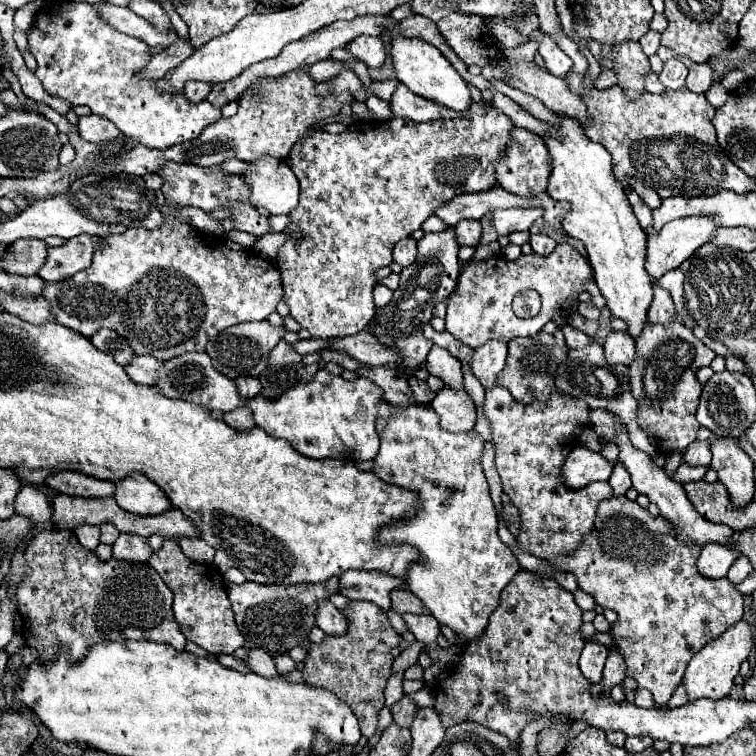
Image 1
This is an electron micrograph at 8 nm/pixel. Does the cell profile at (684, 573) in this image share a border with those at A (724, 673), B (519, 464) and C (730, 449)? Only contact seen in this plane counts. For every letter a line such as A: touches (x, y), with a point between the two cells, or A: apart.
A: touches (706, 644)
B: touches (584, 534)
C: apart

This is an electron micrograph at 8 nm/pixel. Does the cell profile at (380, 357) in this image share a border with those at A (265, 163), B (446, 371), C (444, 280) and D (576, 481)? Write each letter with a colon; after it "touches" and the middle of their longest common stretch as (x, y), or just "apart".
A: touches (348, 335)
B: apart
C: touches (385, 345)
D: apart

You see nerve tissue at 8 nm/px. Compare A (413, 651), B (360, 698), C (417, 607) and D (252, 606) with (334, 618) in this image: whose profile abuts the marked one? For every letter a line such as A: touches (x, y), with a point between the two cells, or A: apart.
A: apart
B: touches (347, 627)
C: apart
D: touches (317, 609)

